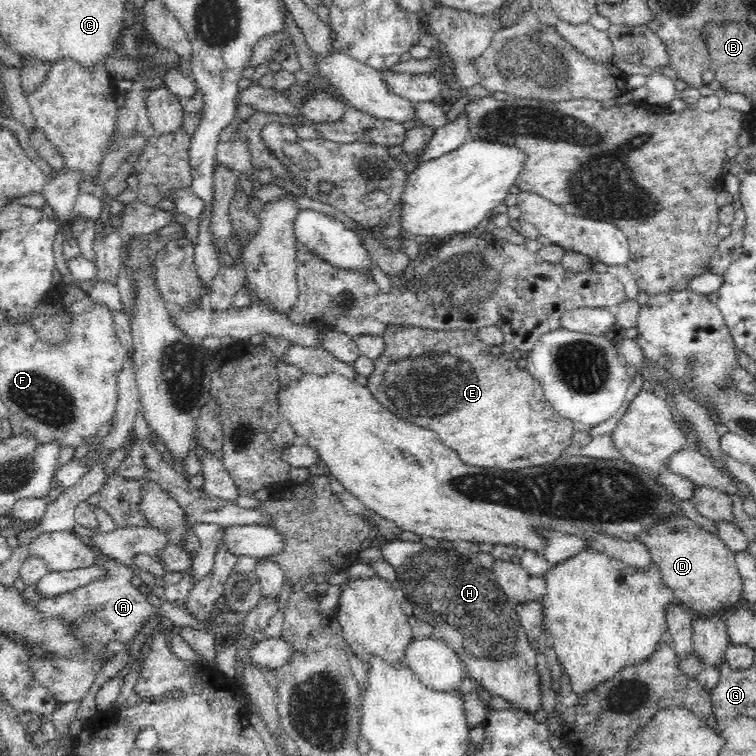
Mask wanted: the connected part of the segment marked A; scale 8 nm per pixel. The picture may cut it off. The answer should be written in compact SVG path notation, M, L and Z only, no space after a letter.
M103 557L96 565L106 569L104 580L82 586L77 590L66 592L60 598L45 601L38 605L37 610L44 616L65 616L73 622L73 626L82 636L90 636L97 643L120 641L130 643L143 628L144 622L159 612L154 605L148 603L145 594L140 592L133 569L112 558Z

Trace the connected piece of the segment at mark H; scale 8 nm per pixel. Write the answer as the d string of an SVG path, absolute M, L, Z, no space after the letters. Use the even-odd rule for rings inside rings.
M394 539L387 541L381 548L383 552L383 560L388 562L390 566L393 566L396 572L396 586L393 587L396 599L398 602L403 602L408 600L414 605L414 618L421 619L427 624L433 627L433 631L442 641L446 642L448 648L452 648L459 658L462 660L462 663L465 664L465 667L468 668L466 671L466 676L472 678L474 682L478 682L478 686L481 686L481 690L486 690L486 694L491 694L493 696L503 697L504 701L507 701L507 704L514 706L518 710L522 710L524 713L533 715L534 712L538 712L541 709L542 694L540 693L540 675L538 675L535 649L531 646L531 642L527 637L525 629L521 626L519 622L517 611L514 606L512 606L502 592L500 585L496 583L495 574L490 570L485 569L481 564L476 561L471 560L468 557L464 557L461 554L456 554L455 550L444 549L441 547L430 547L422 544L421 542L412 542L404 541L401 539Z

